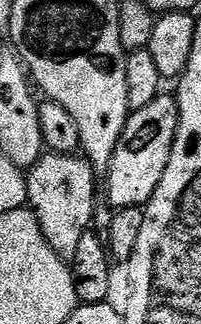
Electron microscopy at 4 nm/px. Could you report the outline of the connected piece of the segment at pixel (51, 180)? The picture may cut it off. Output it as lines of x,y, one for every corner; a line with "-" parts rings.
46,152
28,170
29,183
28,208
37,215
37,222
43,231
43,239
51,243
51,251
67,263
73,262
79,252
83,235
90,232
93,213
97,210
99,194
95,174
88,161
81,155

